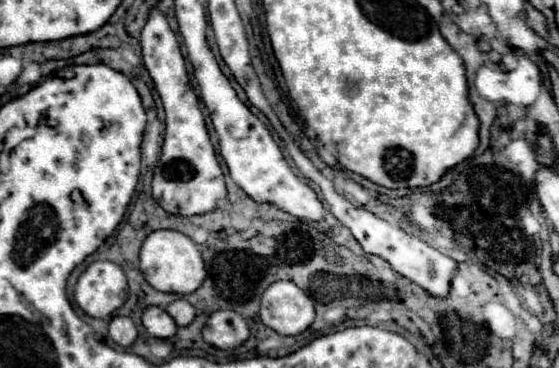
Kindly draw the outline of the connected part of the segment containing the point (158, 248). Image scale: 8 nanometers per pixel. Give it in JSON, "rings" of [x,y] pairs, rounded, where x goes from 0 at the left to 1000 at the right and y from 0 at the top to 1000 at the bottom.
{"rings":[[[281,625],[270,630],[256,668],[252,668],[252,739],[259,745],[263,766],[284,793],[309,793],[309,799],[342,799],[349,793],[370,739],[360,701],[352,663],[324,630],[313,625]]]}

